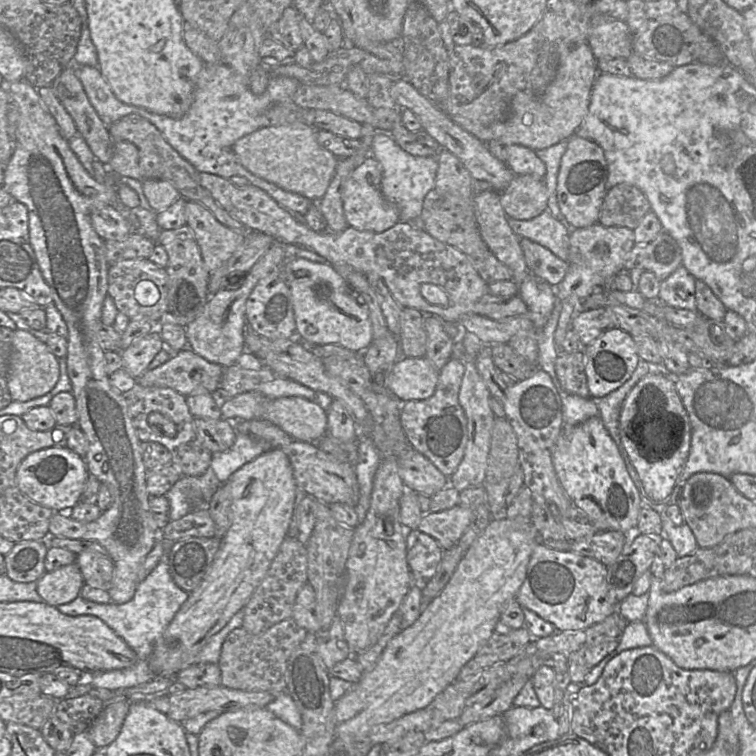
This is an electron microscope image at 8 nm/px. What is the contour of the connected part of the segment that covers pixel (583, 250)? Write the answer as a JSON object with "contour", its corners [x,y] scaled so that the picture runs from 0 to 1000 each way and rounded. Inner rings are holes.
{"contour":[[[791,294],[755,304],[751,328],[753,353],[743,373],[730,378],[734,380],[734,392],[742,398],[754,392],[762,392],[767,397],[775,396],[825,356],[827,344],[840,323],[839,306],[828,300],[800,300]]]}

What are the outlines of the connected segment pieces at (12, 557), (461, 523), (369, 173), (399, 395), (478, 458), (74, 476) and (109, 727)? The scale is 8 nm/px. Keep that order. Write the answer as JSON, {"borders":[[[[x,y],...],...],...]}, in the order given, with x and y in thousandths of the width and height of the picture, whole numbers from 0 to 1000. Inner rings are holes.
{"borders":[[[[61,713],[24,717],[7,735],[7,759],[21,770],[49,769],[60,755]]],[[[607,665],[595,673],[560,680],[552,700],[574,712],[586,728],[593,728],[606,718],[627,683],[627,675]]],[[[491,205],[472,220],[459,237],[454,255],[454,279],[462,300],[478,306],[507,307],[528,294],[522,270],[509,263],[504,254],[505,222]]],[[[530,472],[517,488],[512,515],[532,533],[567,526],[578,507],[579,492],[562,472]]],[[[619,438],[610,439],[610,454],[614,459],[611,479],[614,480],[615,492],[608,511],[606,529],[618,553],[619,581],[612,606],[602,624],[594,631],[594,642],[601,644],[606,651],[619,644],[639,642],[648,595],[649,569],[656,554],[647,536],[649,521],[628,483],[631,470],[642,455],[628,442]]],[[[66,591],[36,602],[25,614],[20,634],[24,646],[34,657],[75,677],[93,675],[103,667],[118,626],[110,604],[101,598],[89,591]]],[[[157,922],[139,930],[135,942],[115,966],[118,975],[128,989],[140,989],[155,976],[173,930],[175,926],[167,922]]]]}

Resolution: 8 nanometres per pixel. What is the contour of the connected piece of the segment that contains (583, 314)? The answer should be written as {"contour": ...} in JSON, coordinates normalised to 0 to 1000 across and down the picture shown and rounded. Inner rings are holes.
{"contour":[[[806,407],[769,411],[757,426],[770,456],[776,459],[800,439],[816,434],[816,423]]]}

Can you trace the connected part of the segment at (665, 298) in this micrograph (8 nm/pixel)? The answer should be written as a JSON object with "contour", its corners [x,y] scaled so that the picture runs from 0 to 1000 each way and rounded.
{"contour":[[[903,352],[874,372],[870,397],[897,409],[921,411],[921,368]]]}

